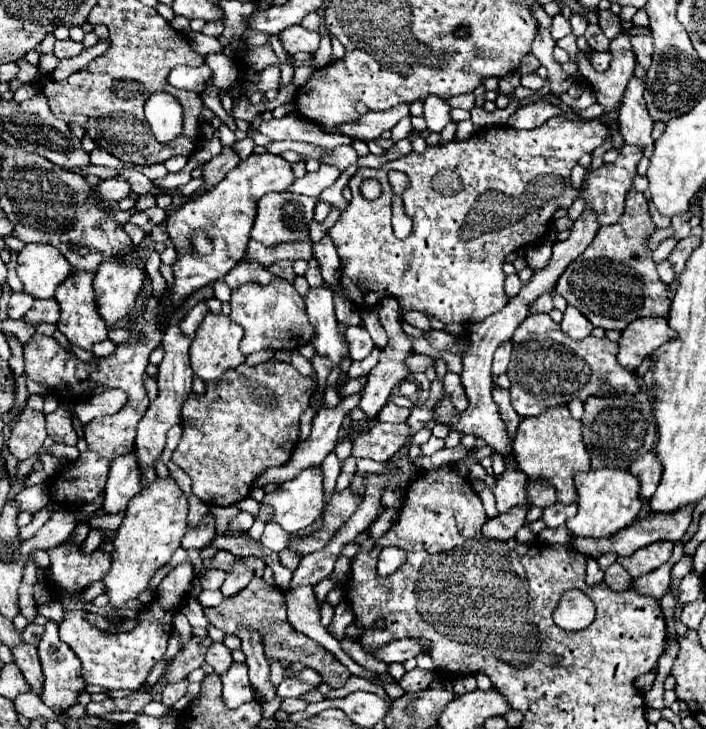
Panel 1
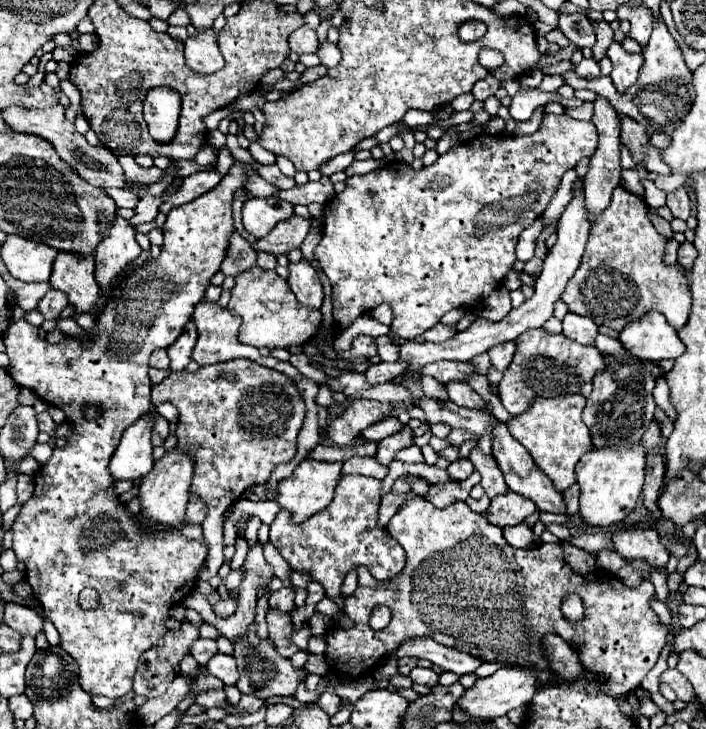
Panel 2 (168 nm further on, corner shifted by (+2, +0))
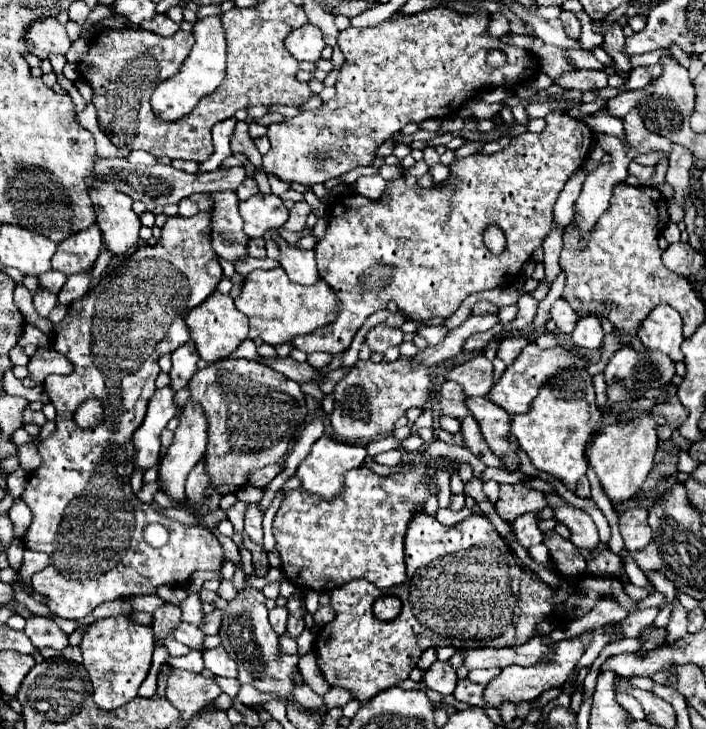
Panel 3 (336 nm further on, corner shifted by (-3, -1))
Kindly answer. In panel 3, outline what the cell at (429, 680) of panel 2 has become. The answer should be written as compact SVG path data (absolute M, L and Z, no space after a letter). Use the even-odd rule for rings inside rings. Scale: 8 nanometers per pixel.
M435 661L425 673L423 673L423 683L433 689L439 691L441 695L451 695L455 691L457 685L457 675L455 669L449 663L439 663Z

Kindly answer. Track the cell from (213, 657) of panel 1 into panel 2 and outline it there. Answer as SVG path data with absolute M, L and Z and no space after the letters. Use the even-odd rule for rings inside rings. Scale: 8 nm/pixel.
M198 638L198 640L192 644L192 648L190 648L190 654L192 654L192 656L198 660L198 664L202 664L202 666L206 666L208 660L210 660L216 652L218 652L216 640L204 640L204 638Z

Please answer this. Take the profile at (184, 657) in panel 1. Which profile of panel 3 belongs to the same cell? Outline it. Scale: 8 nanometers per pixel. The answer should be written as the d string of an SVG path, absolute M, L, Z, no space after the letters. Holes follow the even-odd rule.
M167 603L165 607L157 609L155 611L155 623L153 623L153 629L155 629L155 637L157 641L163 645L165 637L173 637L173 629L183 623L183 617L181 617L181 609Z

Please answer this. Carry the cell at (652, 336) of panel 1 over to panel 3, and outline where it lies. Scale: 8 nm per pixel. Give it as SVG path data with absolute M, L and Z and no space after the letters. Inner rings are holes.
M657 305L641 323L637 337L647 349L659 349L671 361L683 361L681 315L671 305Z

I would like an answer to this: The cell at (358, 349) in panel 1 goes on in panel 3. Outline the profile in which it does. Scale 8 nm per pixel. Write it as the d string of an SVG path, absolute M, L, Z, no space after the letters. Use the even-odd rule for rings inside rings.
M377 325L367 335L367 345L373 353L385 353L389 347L397 347L403 343L403 333L399 327Z

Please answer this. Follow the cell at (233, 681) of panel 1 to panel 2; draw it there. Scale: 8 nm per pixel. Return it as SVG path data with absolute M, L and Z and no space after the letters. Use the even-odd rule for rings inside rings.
M216 652L216 656L212 656L212 660L206 664L208 672L216 678L220 678L224 684L236 684L240 672L236 668L236 660L228 654Z

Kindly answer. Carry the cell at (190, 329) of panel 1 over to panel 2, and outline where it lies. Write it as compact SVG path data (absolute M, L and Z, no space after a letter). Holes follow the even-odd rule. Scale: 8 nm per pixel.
M190 320L180 338L166 350L170 356L170 370L186 370L186 366L190 364L194 344L196 344L196 326Z

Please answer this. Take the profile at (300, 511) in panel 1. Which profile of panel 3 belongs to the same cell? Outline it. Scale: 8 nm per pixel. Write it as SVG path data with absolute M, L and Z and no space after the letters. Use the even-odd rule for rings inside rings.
M321 437L313 443L309 455L301 461L301 465L297 467L297 477L301 479L301 487L313 495L317 495L319 499L325 501L335 501L339 497L339 493L343 491L343 477L347 471L361 467L363 461L367 457L367 449L363 445L347 445L347 443L339 443L333 441L331 437Z

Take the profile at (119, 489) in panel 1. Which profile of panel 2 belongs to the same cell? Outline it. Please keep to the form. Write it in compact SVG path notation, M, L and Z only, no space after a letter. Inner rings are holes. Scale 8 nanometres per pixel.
M148 410L140 420L126 428L112 460L110 472L116 480L136 480L152 470L152 416L156 410Z

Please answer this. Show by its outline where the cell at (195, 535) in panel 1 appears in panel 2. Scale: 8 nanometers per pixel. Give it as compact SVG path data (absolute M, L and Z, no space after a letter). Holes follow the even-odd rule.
M190 494L190 502L188 502L188 508L186 508L186 520L202 524L204 518L206 518L206 504L198 496Z

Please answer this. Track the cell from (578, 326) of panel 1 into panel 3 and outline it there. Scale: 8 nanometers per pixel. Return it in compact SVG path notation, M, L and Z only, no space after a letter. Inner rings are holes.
M583 317L577 321L575 331L571 333L571 339L577 347L585 349L597 349L603 343L603 329L597 317Z

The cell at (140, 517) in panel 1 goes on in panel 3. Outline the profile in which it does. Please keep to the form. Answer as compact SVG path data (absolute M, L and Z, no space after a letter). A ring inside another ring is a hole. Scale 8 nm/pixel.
M187 401L185 413L183 413L183 417L179 421L179 427L175 431L173 443L169 445L167 455L161 457L161 463L159 463L159 479L157 479L157 483L159 483L161 491L171 501L181 503L185 499L187 475L205 457L205 447L207 447L207 421L205 421L201 409L197 409L197 405L193 405L193 401Z

